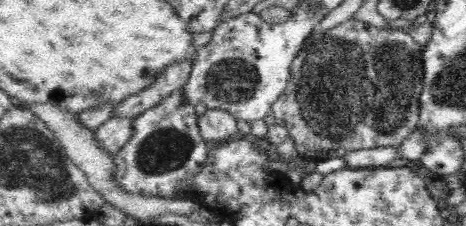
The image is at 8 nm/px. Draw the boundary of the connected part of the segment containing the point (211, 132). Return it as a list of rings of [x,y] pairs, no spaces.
[[[207,108],[198,116],[198,125],[203,138],[209,142],[222,141],[237,132],[237,117],[223,108]]]

